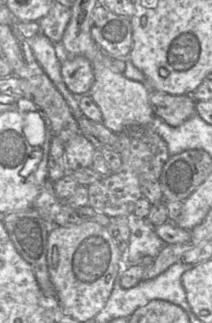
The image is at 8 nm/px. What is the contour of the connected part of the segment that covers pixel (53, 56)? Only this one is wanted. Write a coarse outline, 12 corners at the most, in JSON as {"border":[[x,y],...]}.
{"border":[[41,32],[26,39],[35,59],[73,117],[84,116],[61,76],[62,55]]}

